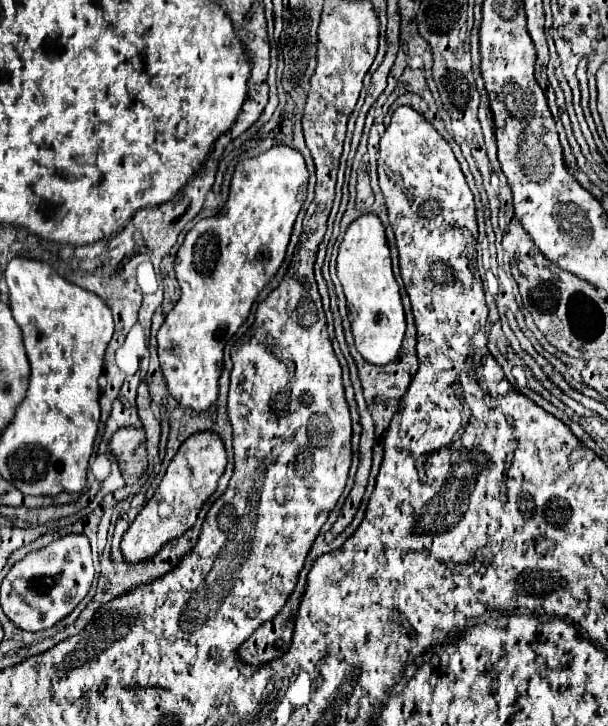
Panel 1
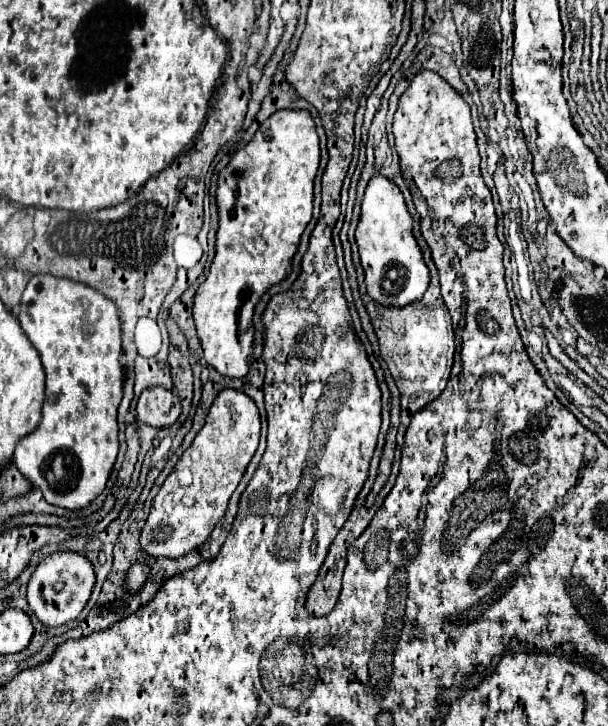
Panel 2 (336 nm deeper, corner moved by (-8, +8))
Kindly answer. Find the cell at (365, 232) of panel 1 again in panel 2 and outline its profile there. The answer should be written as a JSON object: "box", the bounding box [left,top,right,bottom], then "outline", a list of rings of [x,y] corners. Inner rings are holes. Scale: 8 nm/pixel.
{"box":[356,176,430,306],"outline":[[[372,176],[362,200],[362,214],[356,228],[356,242],[372,300],[388,306],[420,300],[430,284],[430,270],[412,234],[414,220],[406,208],[400,188],[386,176]]]}

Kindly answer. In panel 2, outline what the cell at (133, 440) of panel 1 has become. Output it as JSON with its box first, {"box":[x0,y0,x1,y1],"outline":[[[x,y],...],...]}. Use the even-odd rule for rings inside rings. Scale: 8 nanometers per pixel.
{"box":[138,386,182,428],"outline":[[[164,386],[146,388],[138,400],[138,418],[156,428],[174,424],[180,412],[182,412],[180,396]]]}

